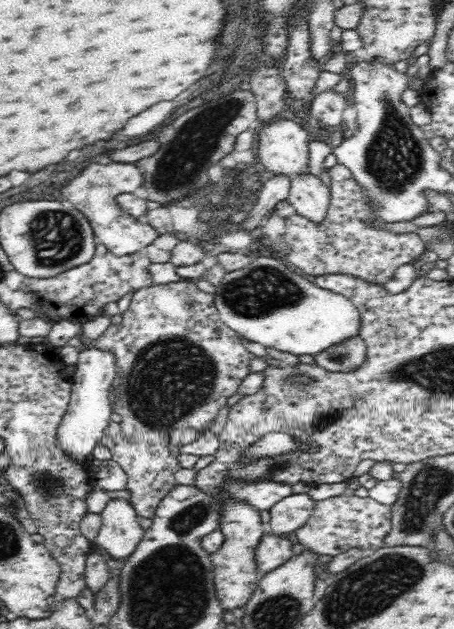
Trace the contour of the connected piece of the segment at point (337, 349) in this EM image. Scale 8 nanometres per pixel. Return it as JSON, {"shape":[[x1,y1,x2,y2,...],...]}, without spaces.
{"shape":[[359,335,344,338,341,342,313,353,314,363,333,372,345,372,362,365,365,360,366,346]]}

